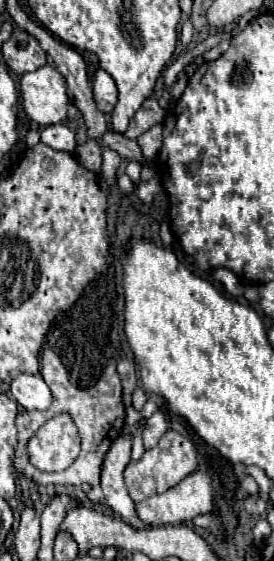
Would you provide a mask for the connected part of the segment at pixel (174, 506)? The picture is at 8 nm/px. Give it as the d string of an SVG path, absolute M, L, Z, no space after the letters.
M195 471L191 475L187 475L179 485L167 489L165 493L161 495L153 495L145 501L139 501L135 503L135 513L137 517L147 525L151 523L151 527L159 527L159 525L179 525L179 523L185 523L185 521L191 521L193 517L197 515L203 515L203 513L209 513L211 507L213 507L213 497L211 497L211 479L207 473L201 473L201 471Z

